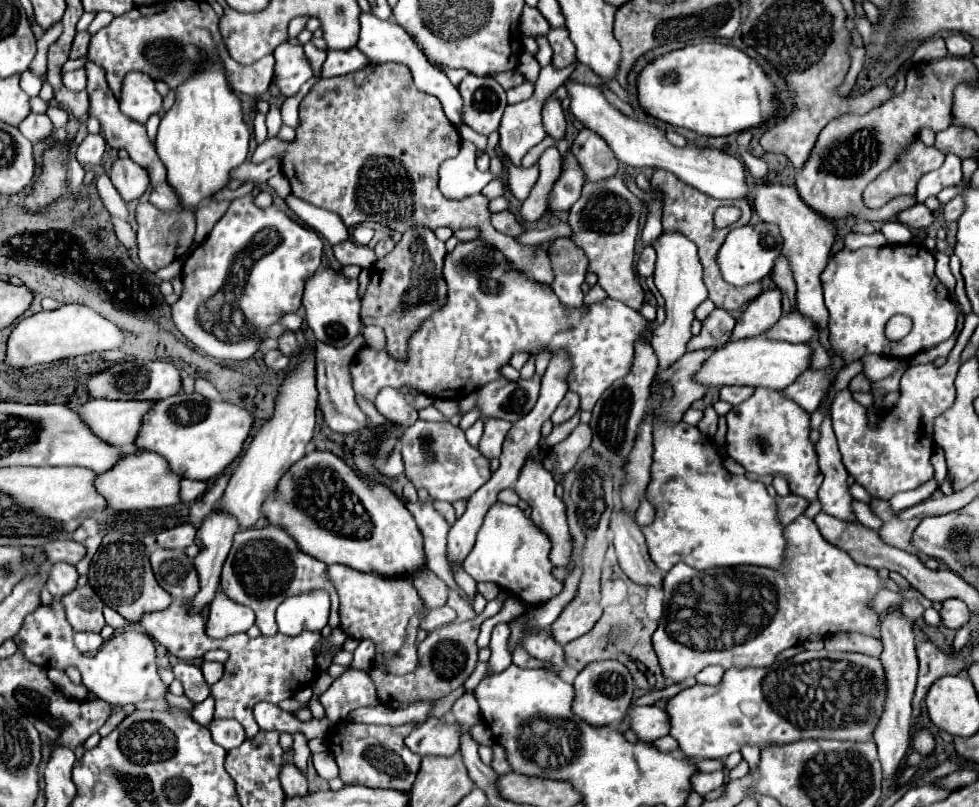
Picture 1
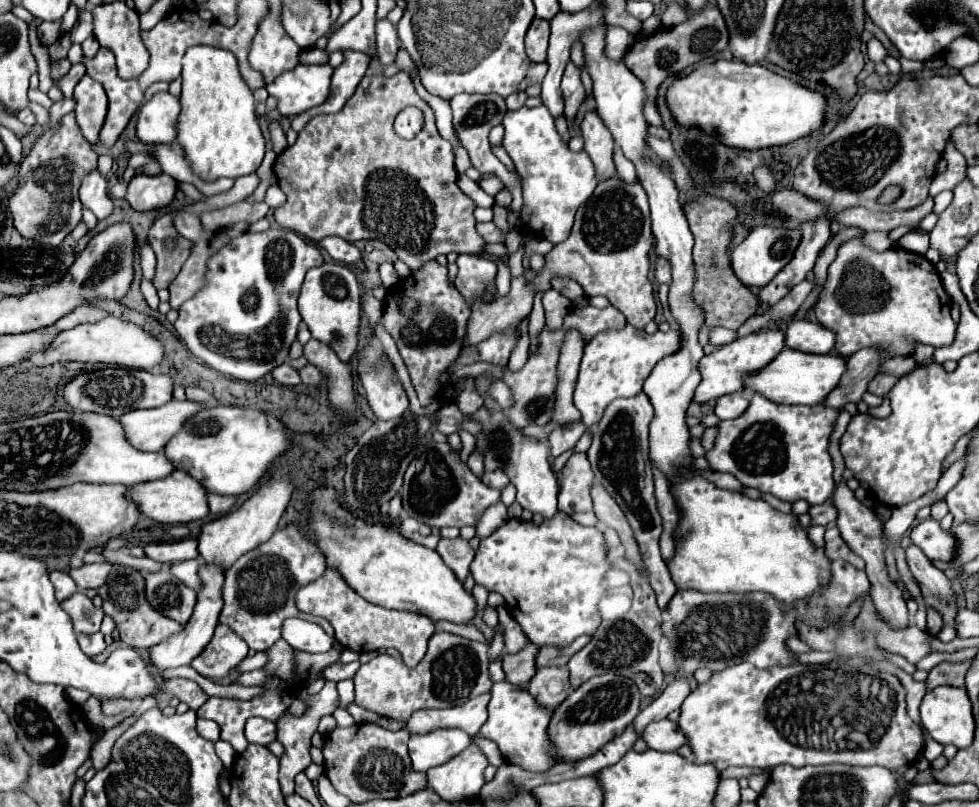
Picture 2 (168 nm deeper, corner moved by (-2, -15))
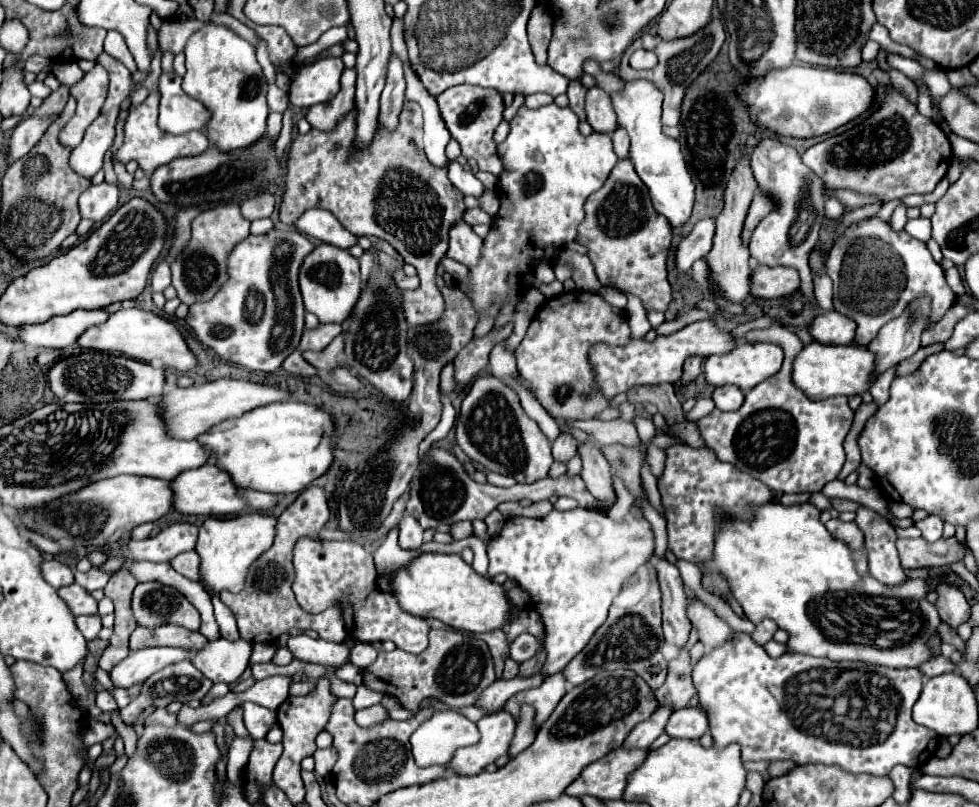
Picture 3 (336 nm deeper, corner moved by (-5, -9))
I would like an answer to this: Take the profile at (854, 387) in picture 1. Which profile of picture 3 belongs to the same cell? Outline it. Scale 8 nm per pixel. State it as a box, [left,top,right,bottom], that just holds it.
[897,343,945,375]

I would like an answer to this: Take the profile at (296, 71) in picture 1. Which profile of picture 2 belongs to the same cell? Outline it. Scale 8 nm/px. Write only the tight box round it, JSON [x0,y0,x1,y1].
[268,64,332,117]

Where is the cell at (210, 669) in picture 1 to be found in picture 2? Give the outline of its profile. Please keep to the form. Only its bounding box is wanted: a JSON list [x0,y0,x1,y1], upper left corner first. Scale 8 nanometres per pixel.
[236,669,264,685]

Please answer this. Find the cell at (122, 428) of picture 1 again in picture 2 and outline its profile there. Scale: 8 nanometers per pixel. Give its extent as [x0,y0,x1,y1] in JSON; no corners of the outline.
[118,401,204,451]

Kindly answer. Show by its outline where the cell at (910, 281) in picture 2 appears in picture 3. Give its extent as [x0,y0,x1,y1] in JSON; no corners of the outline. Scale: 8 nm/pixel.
[827,217,955,345]

